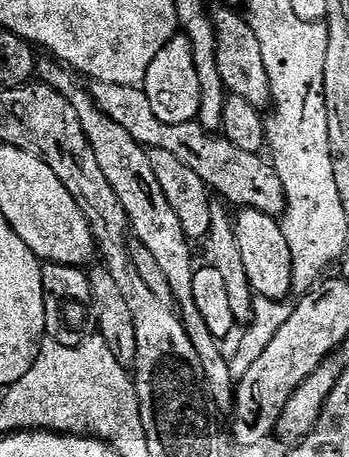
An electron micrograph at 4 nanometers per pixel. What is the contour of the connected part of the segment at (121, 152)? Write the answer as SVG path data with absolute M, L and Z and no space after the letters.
M52 63L45 69L44 84L59 91L75 109L83 135L95 153L95 160L99 163L103 175L107 175L107 183L111 183L111 191L119 195L119 203L123 203L123 211L127 211L129 228L132 236L151 256L159 262L159 268L167 279L168 286L173 292L176 312L181 318L183 327L187 331L187 339L191 339L191 347L195 347L197 364L203 384L207 390L207 397L214 406L228 410L235 400L235 373L229 370L229 361L221 354L222 342L203 323L203 315L199 315L199 307L195 307L195 264L193 265L193 249L189 237L183 231L179 218L167 203L167 195L163 195L163 187L159 187L159 179L155 179L155 171L151 171L151 159L146 146L140 145L115 119L111 119L93 102L93 96L88 88L77 86L78 78L68 68Z

